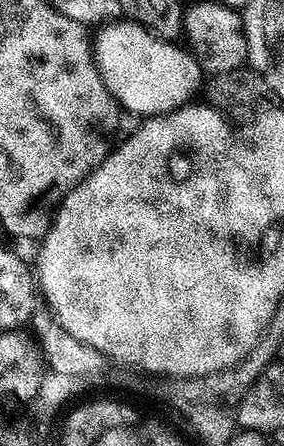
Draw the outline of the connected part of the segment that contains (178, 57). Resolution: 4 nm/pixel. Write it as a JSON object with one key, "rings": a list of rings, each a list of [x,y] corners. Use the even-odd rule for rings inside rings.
{"rings":[[[115,19],[95,30],[94,58],[102,83],[110,91],[121,110],[137,113],[139,117],[161,117],[189,104],[202,85],[199,61],[187,48],[176,41],[165,41],[155,33],[127,19]]]}

